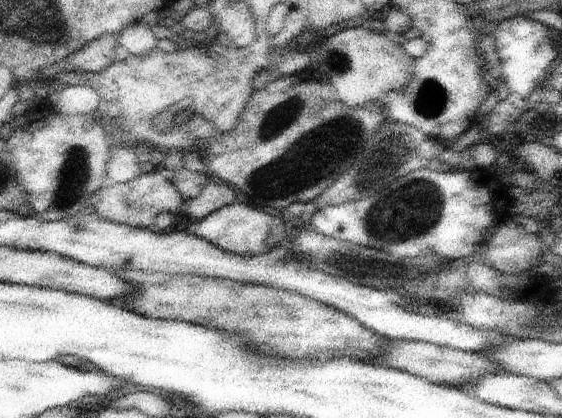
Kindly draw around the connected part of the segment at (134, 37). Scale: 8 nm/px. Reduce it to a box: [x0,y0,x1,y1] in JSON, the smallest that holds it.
[119,22,158,59]

